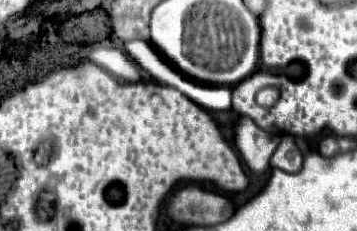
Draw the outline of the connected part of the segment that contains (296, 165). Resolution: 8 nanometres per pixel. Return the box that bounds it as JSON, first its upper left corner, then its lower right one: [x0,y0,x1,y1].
[270,135,304,173]

